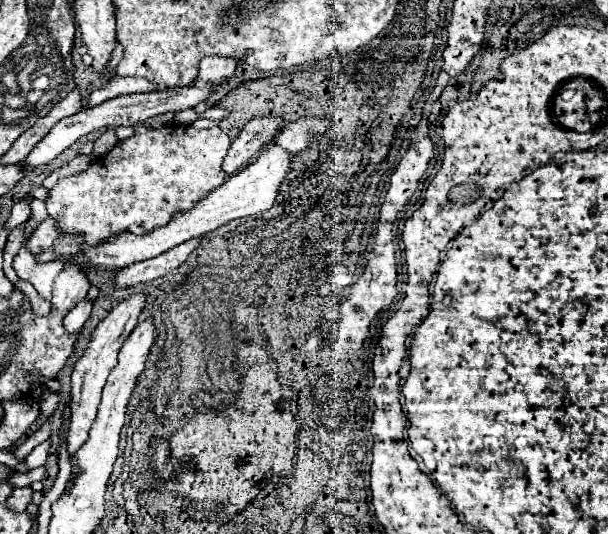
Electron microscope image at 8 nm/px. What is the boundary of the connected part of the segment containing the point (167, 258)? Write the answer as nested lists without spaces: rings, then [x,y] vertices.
[[[193,238],[193,240],[187,240],[155,258],[149,258],[149,260],[143,260],[143,262],[135,262],[127,268],[121,268],[115,276],[115,284],[119,288],[129,288],[129,286],[137,286],[137,284],[143,284],[143,282],[151,282],[159,276],[165,276],[167,272],[171,272],[173,268],[181,266],[189,254],[193,250],[199,248],[203,238]]]

